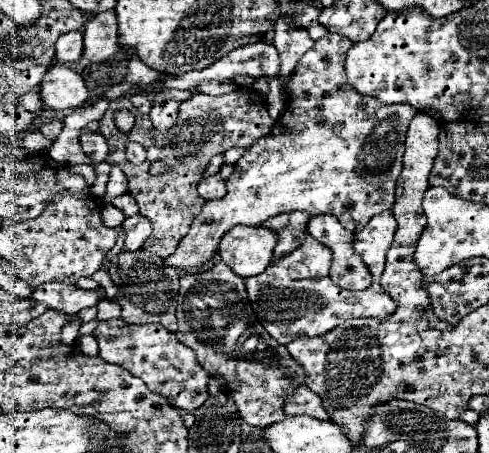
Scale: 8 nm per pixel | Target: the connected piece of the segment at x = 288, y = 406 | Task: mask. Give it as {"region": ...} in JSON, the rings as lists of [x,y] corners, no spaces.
{"region":[[[305,386],[295,388],[293,392],[289,392],[285,396],[283,410],[285,410],[287,416],[307,414],[307,416],[313,416],[313,418],[319,418],[319,420],[329,420],[329,414],[321,406],[321,398]]]}

